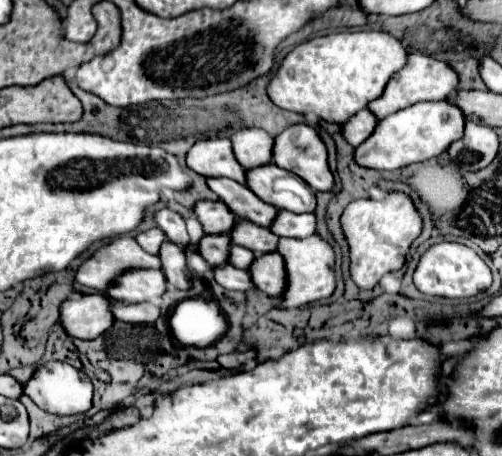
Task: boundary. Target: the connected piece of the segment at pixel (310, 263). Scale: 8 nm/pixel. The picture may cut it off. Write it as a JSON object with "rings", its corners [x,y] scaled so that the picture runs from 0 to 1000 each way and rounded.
{"rings":[[[641,518],[602,522],[602,526],[562,522],[562,531],[554,531],[554,553],[566,561],[570,596],[574,596],[574,632],[570,645],[562,645],[558,675],[594,675],[661,649],[661,640],[669,636],[669,601],[665,601],[669,557],[653,526],[645,526]]]}

